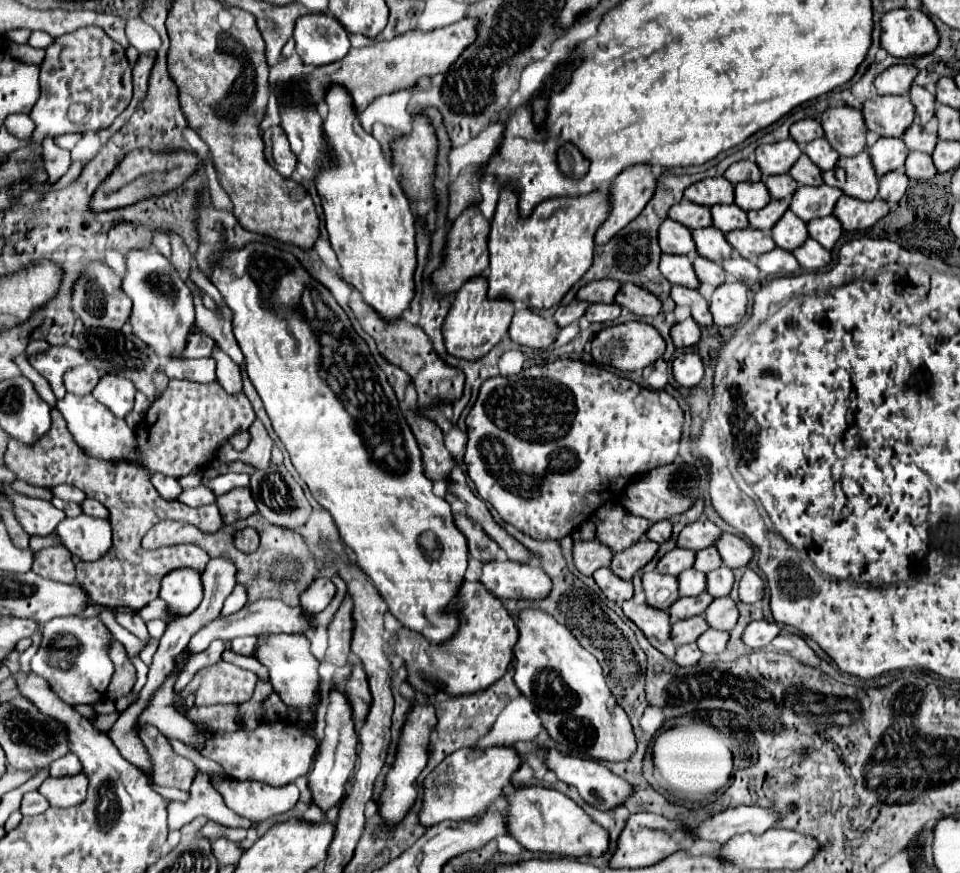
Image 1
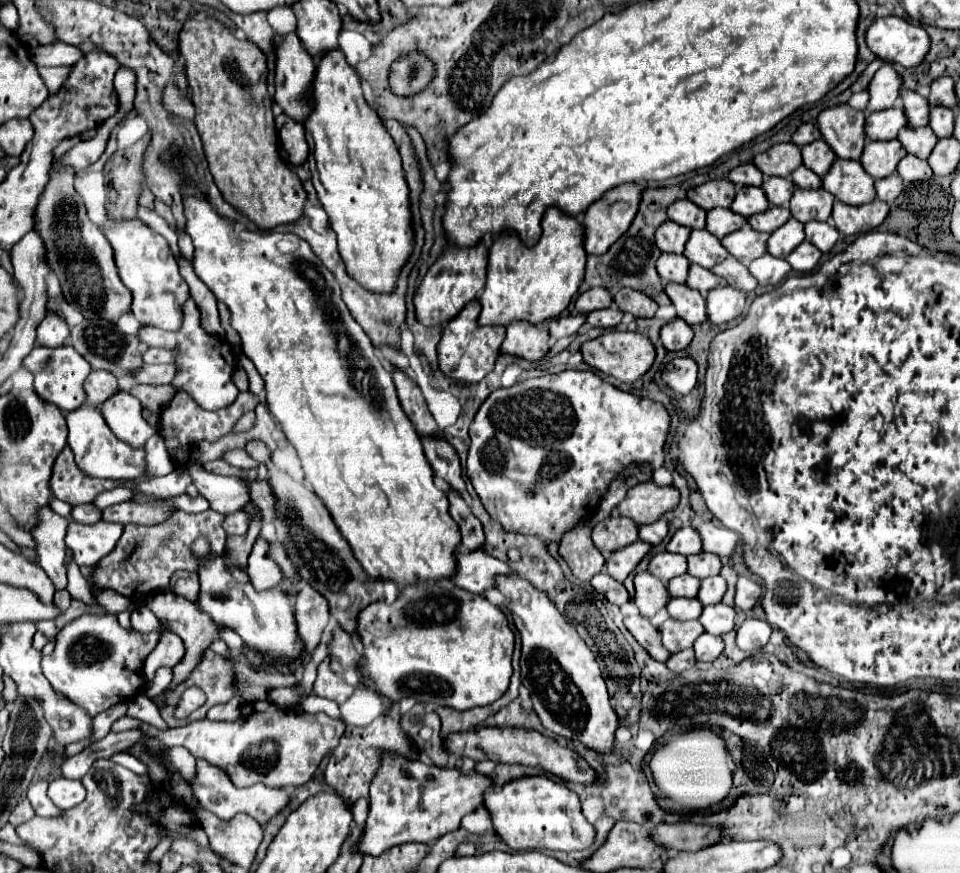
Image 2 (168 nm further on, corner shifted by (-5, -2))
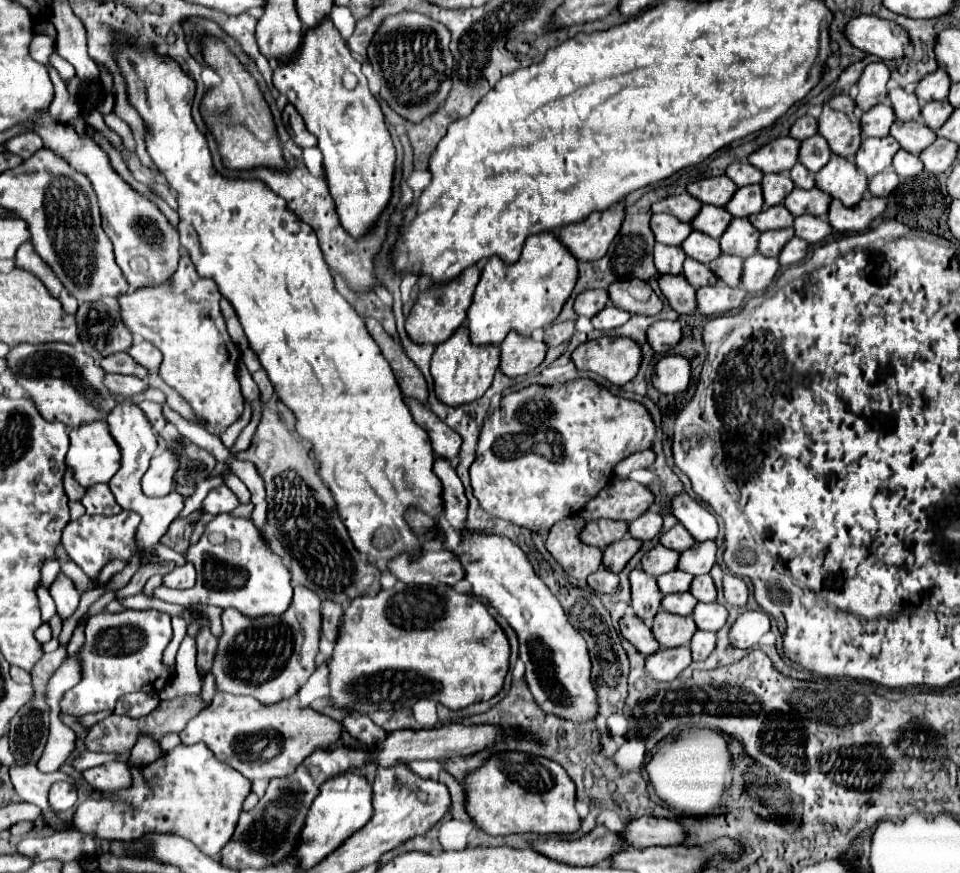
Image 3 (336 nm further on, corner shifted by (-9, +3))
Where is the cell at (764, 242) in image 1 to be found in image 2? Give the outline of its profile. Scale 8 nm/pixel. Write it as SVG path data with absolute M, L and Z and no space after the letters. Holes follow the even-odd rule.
M747 223L741 229L723 237L721 243L743 265L749 265L753 259L759 259L767 253L767 239L769 239L769 233L759 233L751 229L751 225Z

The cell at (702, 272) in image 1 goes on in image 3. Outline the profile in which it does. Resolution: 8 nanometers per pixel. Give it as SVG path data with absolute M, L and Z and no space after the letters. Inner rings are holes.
M687 258L683 262L683 276L687 278L687 282L693 288L699 288L699 286L707 286L711 282L713 272L709 270L709 266L705 266L701 262L695 262L693 258Z

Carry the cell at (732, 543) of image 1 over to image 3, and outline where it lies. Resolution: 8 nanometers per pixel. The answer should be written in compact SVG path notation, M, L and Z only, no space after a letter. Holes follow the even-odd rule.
M681 492L671 498L671 512L695 540L715 540L719 532L715 516L697 500L693 500L687 492Z

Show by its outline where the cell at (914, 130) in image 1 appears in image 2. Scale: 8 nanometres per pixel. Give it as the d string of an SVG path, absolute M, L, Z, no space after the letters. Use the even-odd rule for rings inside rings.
M905 127L899 131L897 139L903 143L907 153L919 159L927 159L937 143L937 137L931 127Z

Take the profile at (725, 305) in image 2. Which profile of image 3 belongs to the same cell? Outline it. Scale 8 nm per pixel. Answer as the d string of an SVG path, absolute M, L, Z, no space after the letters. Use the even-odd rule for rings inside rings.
M703 286L697 290L697 310L705 316L711 314L725 314L737 310L745 300L747 292L743 288L729 288L729 286Z

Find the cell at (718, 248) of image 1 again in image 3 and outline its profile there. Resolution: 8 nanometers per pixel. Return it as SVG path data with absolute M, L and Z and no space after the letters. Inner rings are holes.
M693 230L691 236L687 236L681 244L683 252L697 260L697 262L703 262L703 264L709 264L711 260L715 260L719 254L721 254L721 248L719 248L719 242L709 238L707 234L701 234L697 230Z

